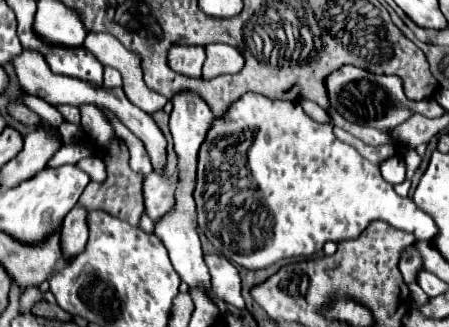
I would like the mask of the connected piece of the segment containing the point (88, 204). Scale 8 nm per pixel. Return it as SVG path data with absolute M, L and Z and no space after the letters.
M83 134L79 138L81 144L87 144L107 166L107 180L101 182L101 184L95 184L91 182L85 192L81 194L79 198L79 206L83 208L89 208L91 210L103 210L103 212L111 212L111 216L117 216L121 220L127 220L131 226L137 226L139 222L139 216L145 212L143 210L143 196L141 196L141 182L143 182L143 176L141 174L135 174L131 168L129 168L129 152L127 152L127 146L123 144L123 140L119 140L117 136L109 140L107 146L97 146L87 134Z

